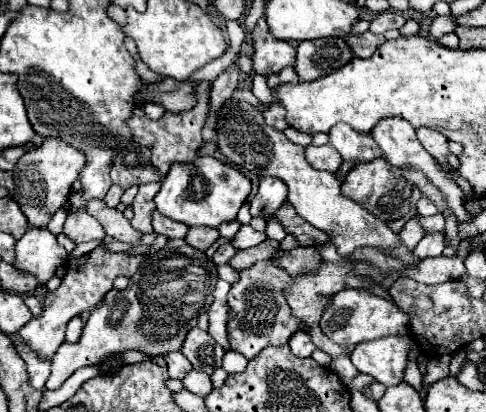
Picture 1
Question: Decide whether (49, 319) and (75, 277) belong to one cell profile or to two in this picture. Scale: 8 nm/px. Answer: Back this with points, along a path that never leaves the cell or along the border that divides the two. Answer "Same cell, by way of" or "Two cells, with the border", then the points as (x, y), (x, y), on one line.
Same cell, by way of (69, 296)

